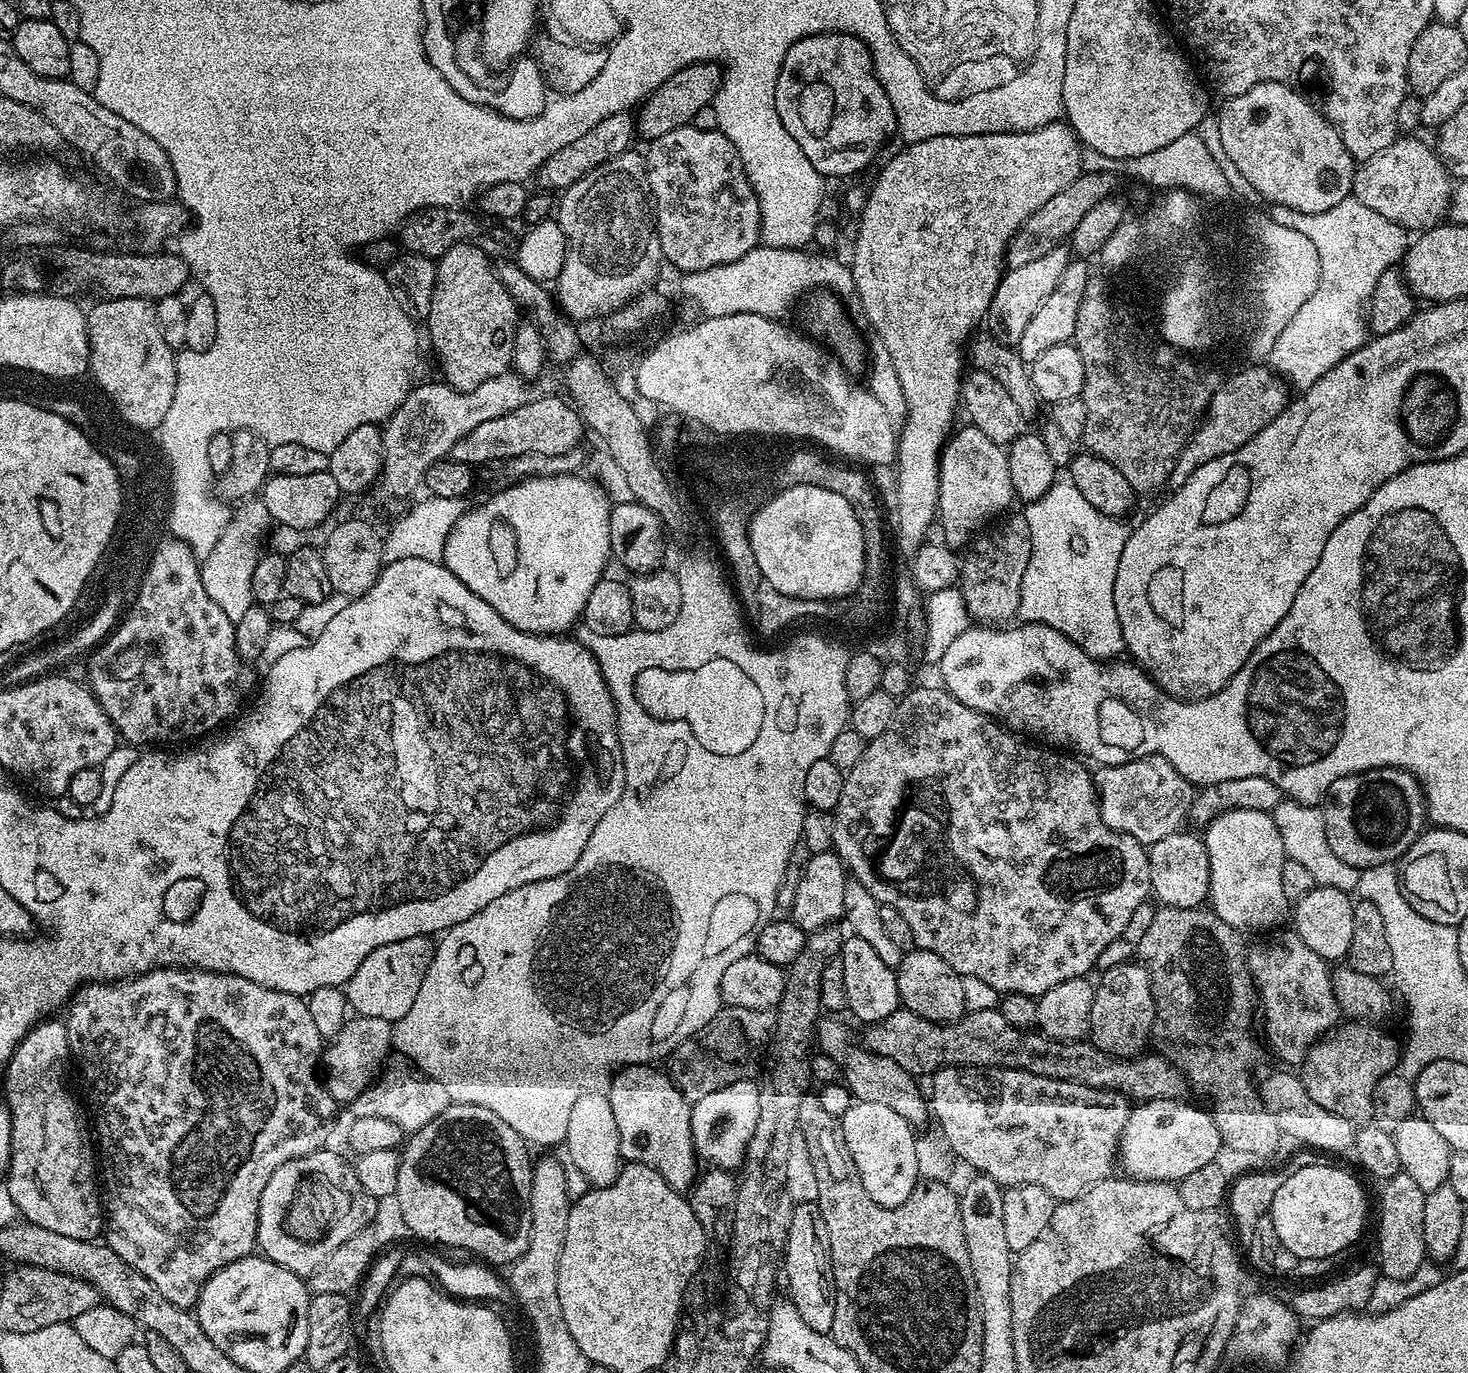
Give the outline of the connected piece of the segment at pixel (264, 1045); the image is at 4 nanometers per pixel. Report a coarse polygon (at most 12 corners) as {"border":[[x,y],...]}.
{"border":[[85,984],[106,1243],[174,1306],[338,1105],[307,999]]}

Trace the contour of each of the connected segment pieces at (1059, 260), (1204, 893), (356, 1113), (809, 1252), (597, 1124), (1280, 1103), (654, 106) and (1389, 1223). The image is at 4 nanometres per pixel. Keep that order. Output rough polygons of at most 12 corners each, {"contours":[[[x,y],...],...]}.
{"contours":[[[1061,246],[1008,268],[994,290],[987,331],[1019,345],[1026,322],[1058,286]],[[1166,834],[1148,848],[1151,895],[1169,908],[1209,899],[1199,835]],[[399,1054],[350,1105],[406,1134],[452,1103],[442,1082]],[[816,1204],[793,1207],[782,1247],[787,1295],[831,1333],[836,1283]],[[605,1093],[570,1110],[569,1165],[605,1188],[622,1167]],[[1299,1075],[1258,1084],[1285,1137],[1317,1153],[1345,1152],[1357,1125],[1318,1106]],[[719,63],[691,64],[638,108],[639,139],[687,128],[720,88]],[[1403,1170],[1380,1196],[1386,1278],[1425,1267],[1426,1194]]]}

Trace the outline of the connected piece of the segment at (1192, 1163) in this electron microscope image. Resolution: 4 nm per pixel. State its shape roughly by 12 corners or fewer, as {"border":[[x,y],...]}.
{"border":[[1137,1103],[1118,1164],[1133,1180],[1178,1182],[1222,1152],[1209,1111]]}

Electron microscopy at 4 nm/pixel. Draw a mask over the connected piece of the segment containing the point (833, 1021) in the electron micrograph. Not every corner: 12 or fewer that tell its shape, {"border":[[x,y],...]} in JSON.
{"border":[[840,1018],[817,1023],[815,1043],[840,1061],[856,1100],[879,1102],[913,1126],[930,1120],[917,1077],[848,1044]]}

